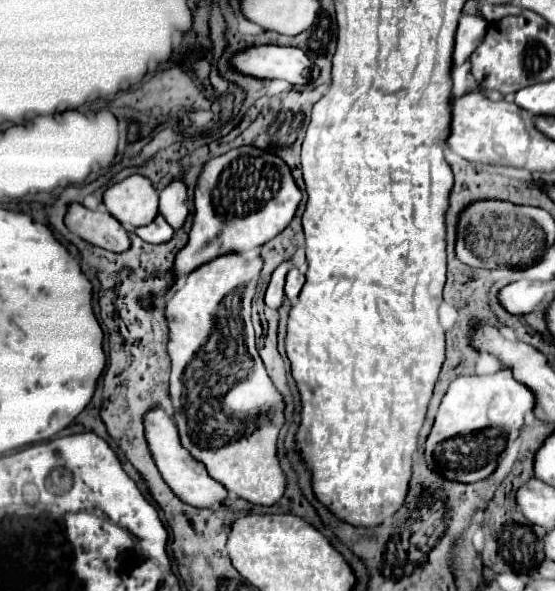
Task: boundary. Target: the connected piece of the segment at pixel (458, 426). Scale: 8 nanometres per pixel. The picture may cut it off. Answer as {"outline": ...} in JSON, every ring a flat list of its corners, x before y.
{"outline":[[499,370,487,376,461,376,457,378,435,418,427,448,433,448,433,460,441,470,473,472,491,462,497,462,507,444,513,444,523,426,525,414,533,408,533,392,515,382,511,370]]}

